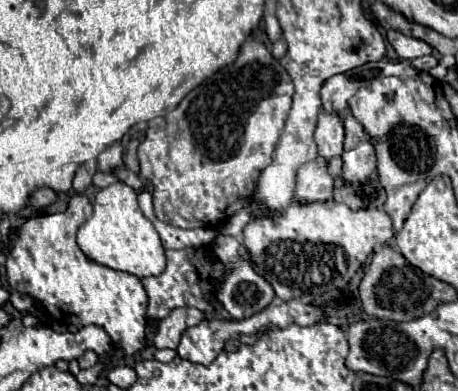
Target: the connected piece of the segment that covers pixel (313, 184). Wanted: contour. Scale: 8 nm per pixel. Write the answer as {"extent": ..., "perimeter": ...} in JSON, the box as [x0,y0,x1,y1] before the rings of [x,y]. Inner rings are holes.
{"extent":[296,158,334,202],"perimeter":[[[314,158],[298,170],[296,200],[300,202],[326,202],[334,198],[334,178],[328,172],[324,158]]]}

